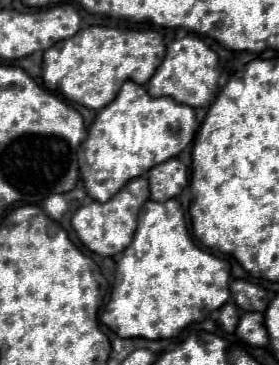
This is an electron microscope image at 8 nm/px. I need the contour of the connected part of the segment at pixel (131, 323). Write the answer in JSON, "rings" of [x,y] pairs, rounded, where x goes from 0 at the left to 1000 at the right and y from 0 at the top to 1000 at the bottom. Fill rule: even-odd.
{"rings":[[[613,542],[599,553],[527,548],[498,581],[498,619],[484,652],[427,707],[398,822],[384,827],[362,860],[362,882],[434,926],[527,926],[527,932],[620,926],[649,915],[649,904],[663,904],[677,888],[728,882],[763,849],[792,844],[828,816],[821,767],[828,767],[821,718],[706,679],[699,663],[685,658],[634,542]]]}

